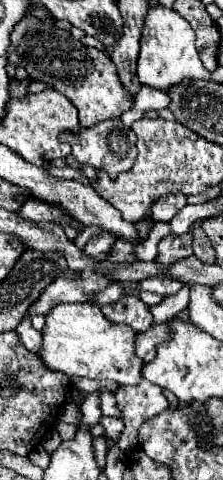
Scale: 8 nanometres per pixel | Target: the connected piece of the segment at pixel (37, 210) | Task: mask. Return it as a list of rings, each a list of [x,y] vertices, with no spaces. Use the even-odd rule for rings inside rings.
[[[31,198],[33,200],[26,200],[20,207],[18,214],[22,219],[40,223],[40,222],[65,222],[70,224],[79,233],[83,226],[81,224],[74,224],[69,220],[69,217],[63,216],[58,210],[53,210],[47,203]]]

